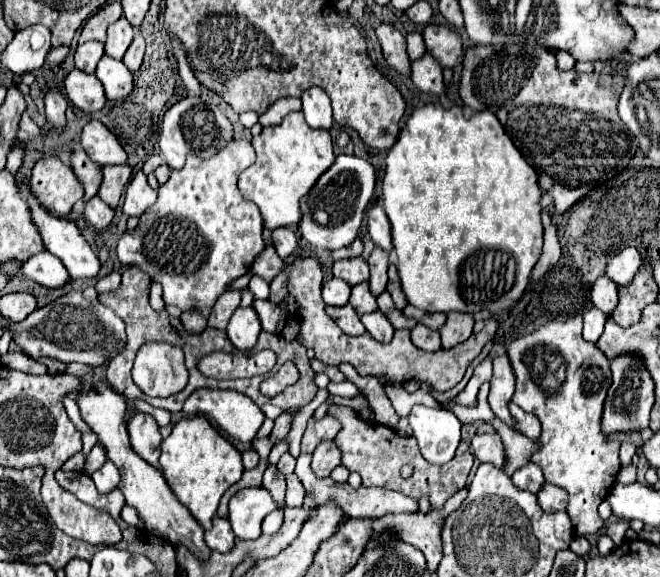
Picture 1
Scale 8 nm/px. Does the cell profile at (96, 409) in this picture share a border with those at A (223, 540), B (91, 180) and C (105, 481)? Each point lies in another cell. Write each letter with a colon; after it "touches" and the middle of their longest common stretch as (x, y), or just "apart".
A: touches (205, 541)
B: apart
C: touches (117, 470)

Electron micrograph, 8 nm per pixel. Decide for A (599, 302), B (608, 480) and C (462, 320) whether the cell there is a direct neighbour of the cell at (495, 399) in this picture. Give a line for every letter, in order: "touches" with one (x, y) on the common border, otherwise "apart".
A: apart
B: touches (513, 375)
C: apart

